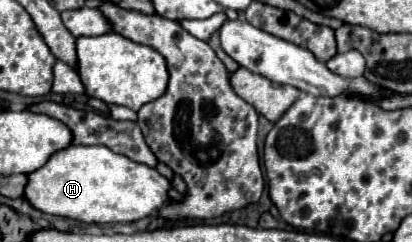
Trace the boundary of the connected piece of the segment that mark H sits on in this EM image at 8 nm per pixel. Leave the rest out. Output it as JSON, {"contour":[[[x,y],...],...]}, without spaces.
{"contour":[[[71,145],[57,151],[49,163],[29,173],[25,197],[49,215],[69,217],[81,223],[133,223],[155,215],[169,201],[171,181],[155,167],[135,163],[107,147]]]}

